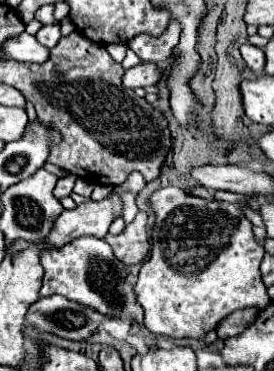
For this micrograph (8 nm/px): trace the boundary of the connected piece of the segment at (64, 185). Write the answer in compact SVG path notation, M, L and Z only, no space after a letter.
M64 175L62 179L58 179L58 183L56 183L56 187L54 187L54 195L56 195L58 199L68 197L68 195L72 193L72 187L74 187L76 179L78 179L78 177L74 177L74 175Z

